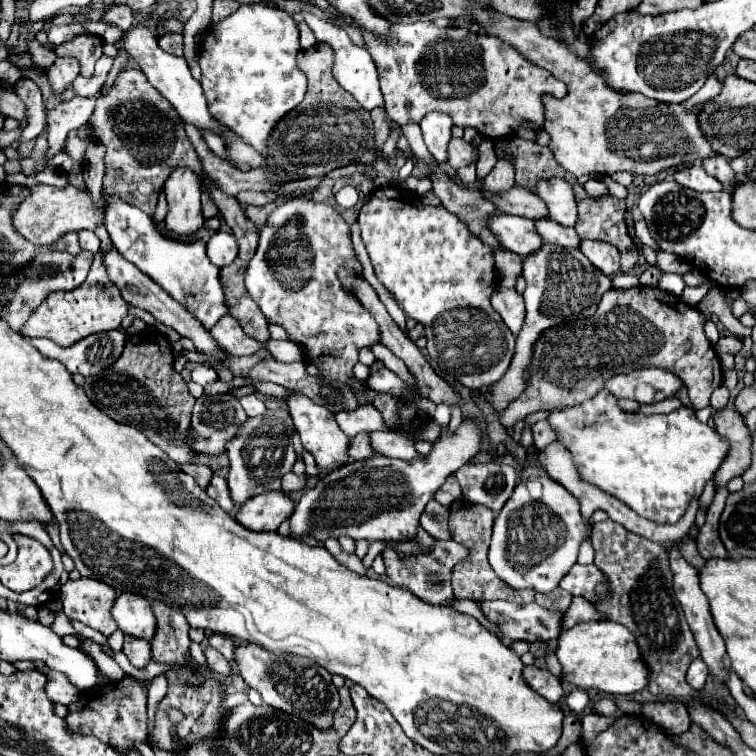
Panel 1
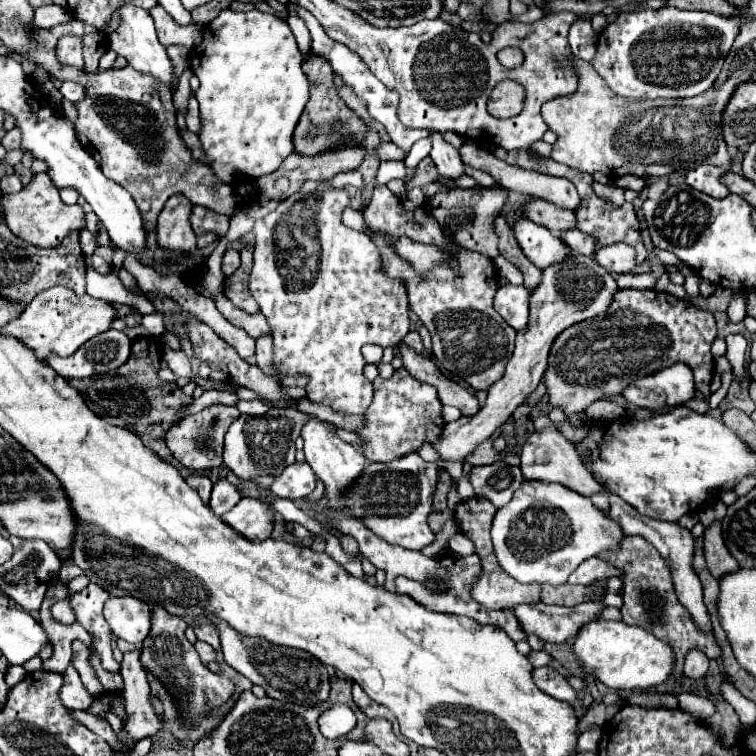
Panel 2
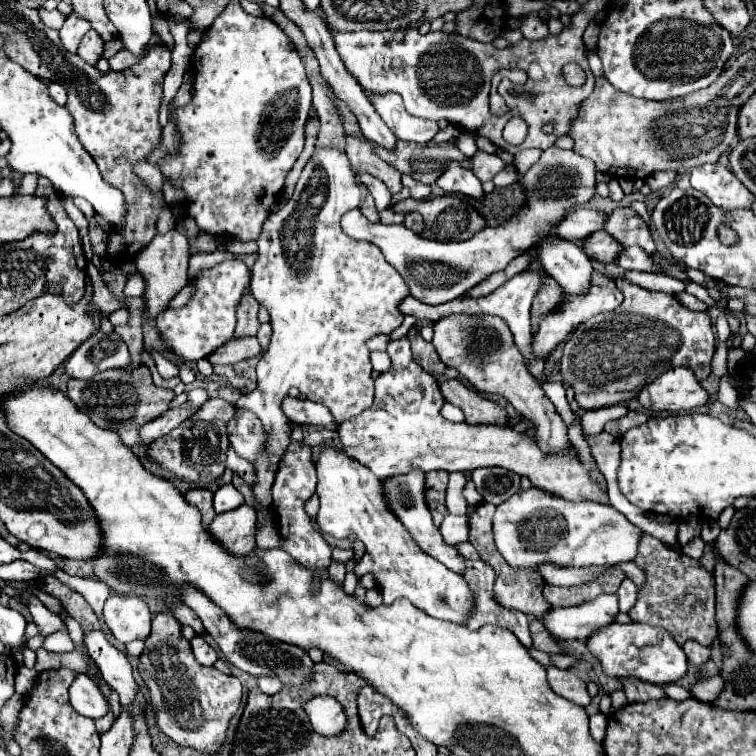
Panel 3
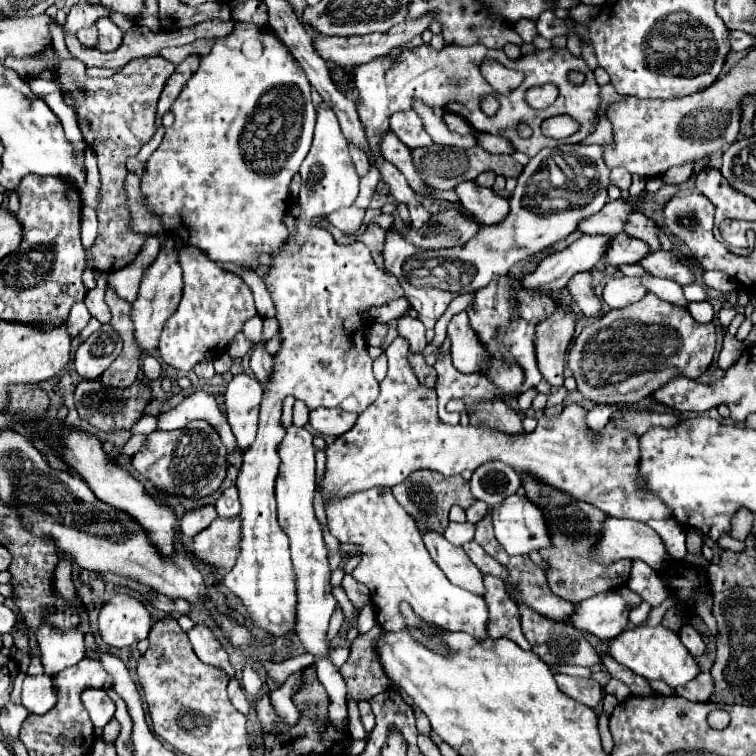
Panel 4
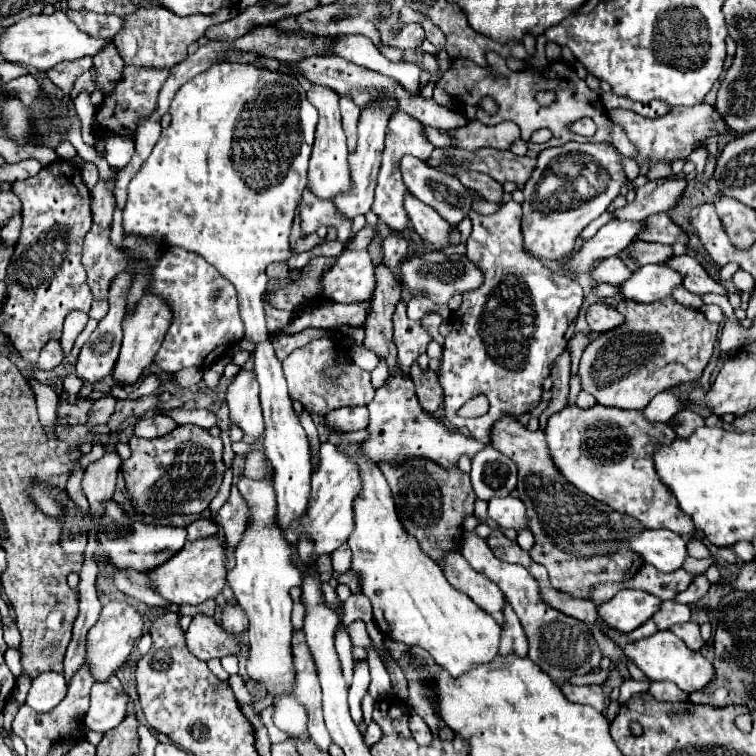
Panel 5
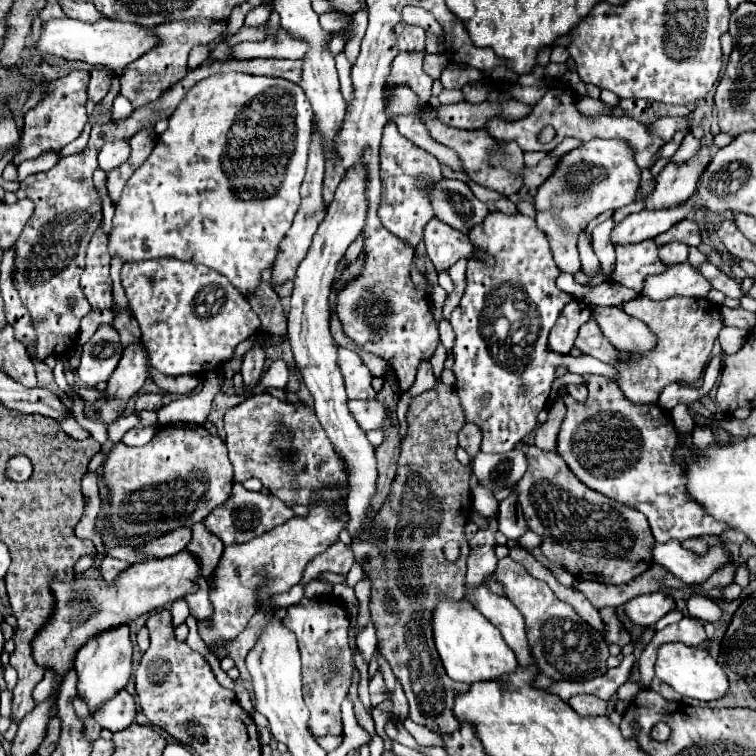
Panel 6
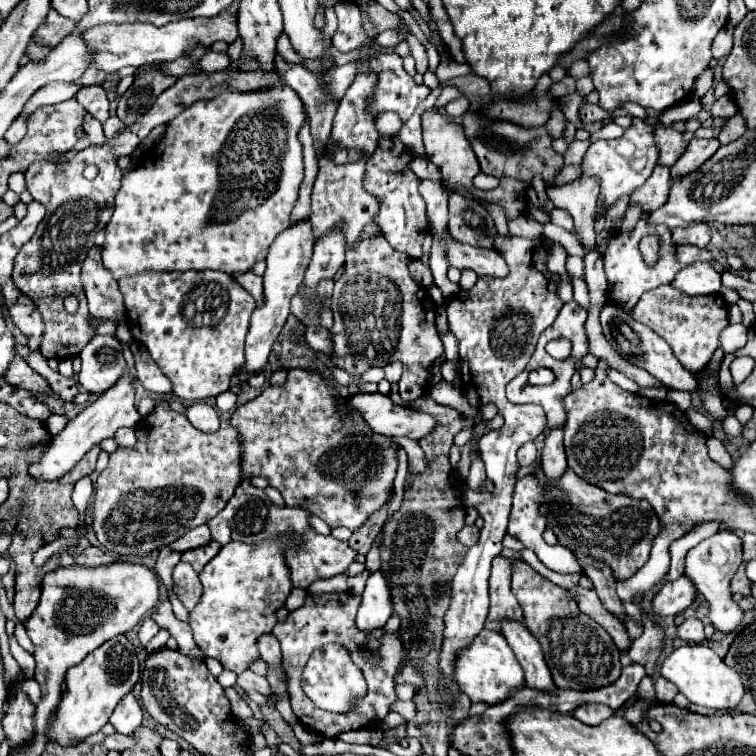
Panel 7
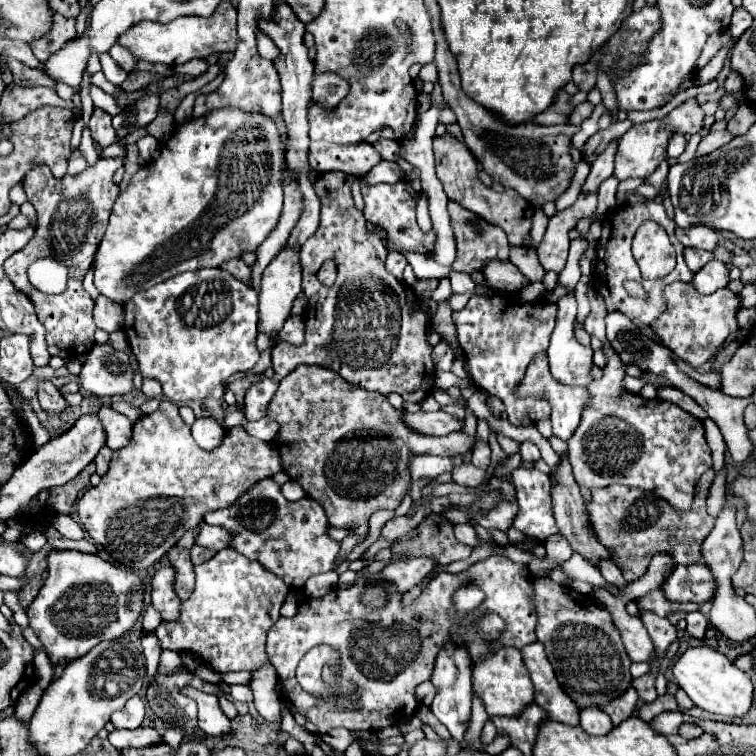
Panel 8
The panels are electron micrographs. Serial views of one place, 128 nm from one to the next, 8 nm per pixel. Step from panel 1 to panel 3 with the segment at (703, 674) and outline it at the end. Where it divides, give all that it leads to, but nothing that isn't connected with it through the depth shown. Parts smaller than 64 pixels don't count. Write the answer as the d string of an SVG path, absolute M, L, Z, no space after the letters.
M686 640L682 648L688 656L690 666L702 666L710 658L710 648L706 648L702 644L696 644L696 640Z

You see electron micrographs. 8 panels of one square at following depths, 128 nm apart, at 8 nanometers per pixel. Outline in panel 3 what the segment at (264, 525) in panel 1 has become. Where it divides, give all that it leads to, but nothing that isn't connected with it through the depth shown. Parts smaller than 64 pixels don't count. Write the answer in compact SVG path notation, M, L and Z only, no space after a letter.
M250 506L218 514L208 526L208 534L232 556L248 556L256 548L256 512Z

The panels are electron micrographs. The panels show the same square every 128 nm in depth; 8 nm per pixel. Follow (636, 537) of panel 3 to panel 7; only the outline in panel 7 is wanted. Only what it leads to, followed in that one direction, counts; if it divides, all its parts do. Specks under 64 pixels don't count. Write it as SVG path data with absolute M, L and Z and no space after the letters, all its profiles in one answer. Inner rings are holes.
M480 456L472 462L472 466L470 466L470 474L468 474L468 478L466 478L466 484L470 486L470 490L480 490L480 486L482 486L482 482L486 480L486 472L484 472L484 462L480 460ZM718 530L714 536L694 546L686 556L684 574L696 584L698 592L706 596L708 606L710 606L708 618L712 626L720 630L722 634L730 634L732 630L736 630L736 626L740 626L744 618L744 610L732 600L732 590L730 590L730 580L736 574L740 564L742 564L742 540L730 530Z

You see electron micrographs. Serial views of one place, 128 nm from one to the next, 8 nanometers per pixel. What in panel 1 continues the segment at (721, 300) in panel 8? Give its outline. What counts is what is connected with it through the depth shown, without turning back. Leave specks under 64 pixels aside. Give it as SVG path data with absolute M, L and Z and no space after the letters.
M636 286L628 290L608 290L600 300L596 316L564 322L560 326L546 330L540 336L540 340L534 346L528 388L522 392L518 400L514 400L500 414L502 426L510 428L516 422L524 420L528 414L538 410L572 408L576 404L582 404L584 400L590 400L590 396L596 396L596 392L604 388L604 380L640 368L664 368L674 372L676 376L682 378L684 386L688 388L688 396L694 410L706 408L710 404L710 394L722 384L722 366L710 340L704 334L704 322L706 316L702 312L698 312L696 308L684 304L678 296L672 296L660 288Z

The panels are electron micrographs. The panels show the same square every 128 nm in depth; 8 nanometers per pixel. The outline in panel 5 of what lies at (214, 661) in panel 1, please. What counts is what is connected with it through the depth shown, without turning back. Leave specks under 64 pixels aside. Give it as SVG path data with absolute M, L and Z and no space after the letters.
M196 614L192 618L192 624L186 632L186 642L192 654L204 662L212 658L224 658L226 654L240 656L242 652L242 642L240 636L226 634L214 616L206 614Z

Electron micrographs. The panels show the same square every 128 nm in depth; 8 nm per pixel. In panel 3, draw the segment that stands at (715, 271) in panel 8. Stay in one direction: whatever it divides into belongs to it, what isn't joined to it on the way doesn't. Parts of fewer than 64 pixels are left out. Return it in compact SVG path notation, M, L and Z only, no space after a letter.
M594 272L594 276L592 276L592 288L590 288L590 292L588 292L586 296L578 296L578 298L576 298L576 296L568 296L568 294L566 294L566 296L564 296L564 304L562 304L556 312L552 312L550 316L546 316L546 318L540 322L540 330L538 330L538 334L534 336L534 342L532 342L534 354L536 354L540 360L546 360L546 354L552 352L560 342L564 342L564 340L568 338L568 334L570 334L580 322L592 318L594 314L616 310L622 300L624 300L624 294L618 290L616 282L610 280L610 278L606 278L606 276L600 276L598 272Z

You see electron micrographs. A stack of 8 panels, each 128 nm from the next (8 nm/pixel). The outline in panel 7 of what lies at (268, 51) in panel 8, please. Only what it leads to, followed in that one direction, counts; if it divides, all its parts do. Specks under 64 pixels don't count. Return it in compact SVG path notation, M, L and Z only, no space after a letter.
M276 56L276 70L280 72L284 84L290 86L294 92L298 92L298 96L306 104L308 116L310 116L310 128L312 128L312 138L314 138L316 152L322 150L324 148L322 140L326 140L330 136L332 120L334 120L334 114L336 114L338 102L342 100L344 92L350 88L352 80L356 76L356 62L348 62L346 66L336 66L332 72L328 72L328 76L316 76L314 72L308 72L304 66L290 64L282 56Z

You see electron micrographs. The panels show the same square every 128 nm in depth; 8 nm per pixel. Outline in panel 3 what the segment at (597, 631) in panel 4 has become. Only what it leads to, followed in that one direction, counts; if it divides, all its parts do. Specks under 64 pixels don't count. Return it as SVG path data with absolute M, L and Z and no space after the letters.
M602 594L590 602L570 608L552 608L542 622L558 640L588 640L592 632L614 622L618 614L618 596Z

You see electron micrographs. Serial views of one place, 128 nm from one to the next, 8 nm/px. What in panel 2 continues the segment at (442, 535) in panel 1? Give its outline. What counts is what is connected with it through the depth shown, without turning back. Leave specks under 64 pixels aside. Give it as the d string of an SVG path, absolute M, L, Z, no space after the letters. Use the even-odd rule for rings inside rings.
M444 510L444 512L432 512L430 518L428 518L428 524L430 524L430 528L432 528L434 532L440 532L442 524L444 524L450 516L452 516L450 510ZM462 536L462 538L450 538L450 550L456 552L456 554L460 554L460 556L468 556L468 554L474 552L474 544L466 536Z

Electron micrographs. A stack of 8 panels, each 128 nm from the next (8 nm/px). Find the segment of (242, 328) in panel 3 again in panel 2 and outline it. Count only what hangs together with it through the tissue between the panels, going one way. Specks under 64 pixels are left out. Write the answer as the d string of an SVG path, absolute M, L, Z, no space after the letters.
M246 248L246 250L242 250L240 268L232 276L228 276L224 282L224 294L240 310L244 310L248 314L256 314L256 300L252 300L252 294L248 290L250 268L252 268L252 248Z

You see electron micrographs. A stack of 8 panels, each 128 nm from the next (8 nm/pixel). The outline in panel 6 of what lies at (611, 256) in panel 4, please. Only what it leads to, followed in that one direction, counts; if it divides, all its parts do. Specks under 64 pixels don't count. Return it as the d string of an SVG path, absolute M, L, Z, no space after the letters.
M672 242L672 244L666 244L666 246L660 246L660 258L668 266L686 262L688 254L690 254L690 248L684 246L684 244L680 244L680 242Z

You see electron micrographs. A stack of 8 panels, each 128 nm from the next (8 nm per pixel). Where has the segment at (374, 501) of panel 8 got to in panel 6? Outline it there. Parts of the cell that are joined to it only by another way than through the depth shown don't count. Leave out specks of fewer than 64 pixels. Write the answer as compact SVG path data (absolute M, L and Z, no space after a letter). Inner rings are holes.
M268 392L250 396L242 404L230 408L224 416L226 446L230 462L234 466L234 482L244 482L248 478L258 478L266 490L270 490L284 504L304 504L308 506L308 496L312 488L324 488L324 484L344 484L348 488L348 474L344 462L338 460L332 442L328 440L322 424L316 420L316 414L306 404L290 404ZM276 418L280 418L284 428L292 432L292 464L272 448L272 432L276 432Z

